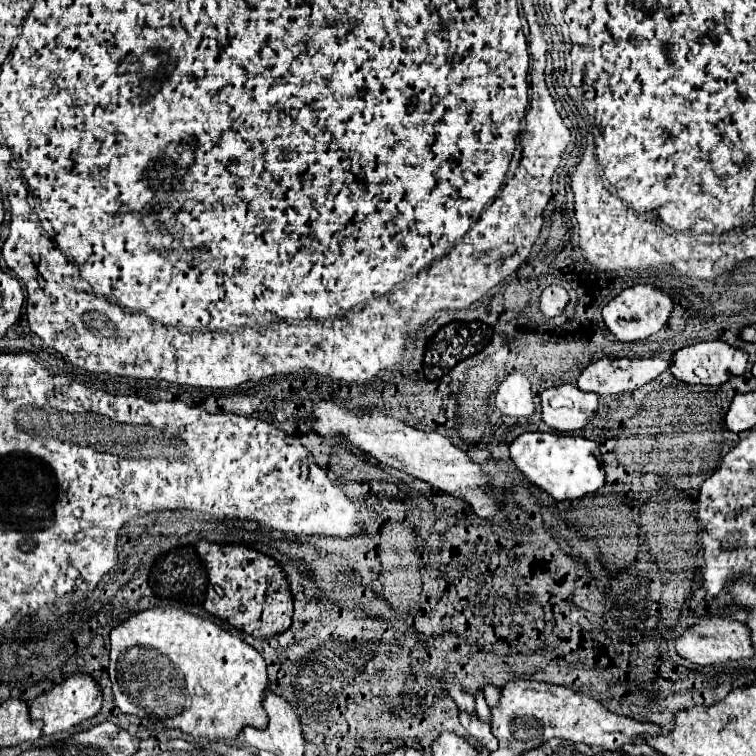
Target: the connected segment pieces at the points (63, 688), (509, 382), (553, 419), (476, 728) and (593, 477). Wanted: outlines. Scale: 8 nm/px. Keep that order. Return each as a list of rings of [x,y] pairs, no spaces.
[[[73,673],[63,683],[55,685],[51,691],[37,697],[29,707],[29,713],[31,713],[31,719],[43,721],[43,735],[55,735],[55,733],[79,727],[83,721],[95,717],[99,709],[101,709],[99,685],[87,673]]]
[[[511,373],[497,389],[495,395],[497,409],[507,417],[533,417],[535,415],[535,403],[531,385],[525,375]]]
[[[559,385],[545,389],[541,393],[541,411],[543,411],[543,421],[557,429],[557,431],[577,431],[583,429],[597,413],[597,395],[591,391],[581,391],[575,385]]]
[[[461,713],[459,719],[461,719],[463,727],[467,729],[467,733],[469,733],[485,751],[497,751],[497,745],[499,745],[499,743],[497,743],[497,739],[495,739],[495,735],[491,733],[491,727],[489,727],[487,723],[479,721],[477,717],[469,717],[469,715],[465,715],[465,713]]]
[[[541,431],[523,433],[509,445],[509,453],[527,481],[545,491],[555,501],[583,497],[597,491],[605,483],[605,471],[597,445],[579,435],[553,435]]]

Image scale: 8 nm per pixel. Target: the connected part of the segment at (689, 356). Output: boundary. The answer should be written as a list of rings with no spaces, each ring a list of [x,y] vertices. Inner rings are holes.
[[[705,341],[695,343],[691,347],[683,347],[673,355],[671,373],[683,383],[697,383],[697,385],[723,385],[731,377],[743,375],[749,365],[749,355],[743,349],[735,349],[725,341]]]

